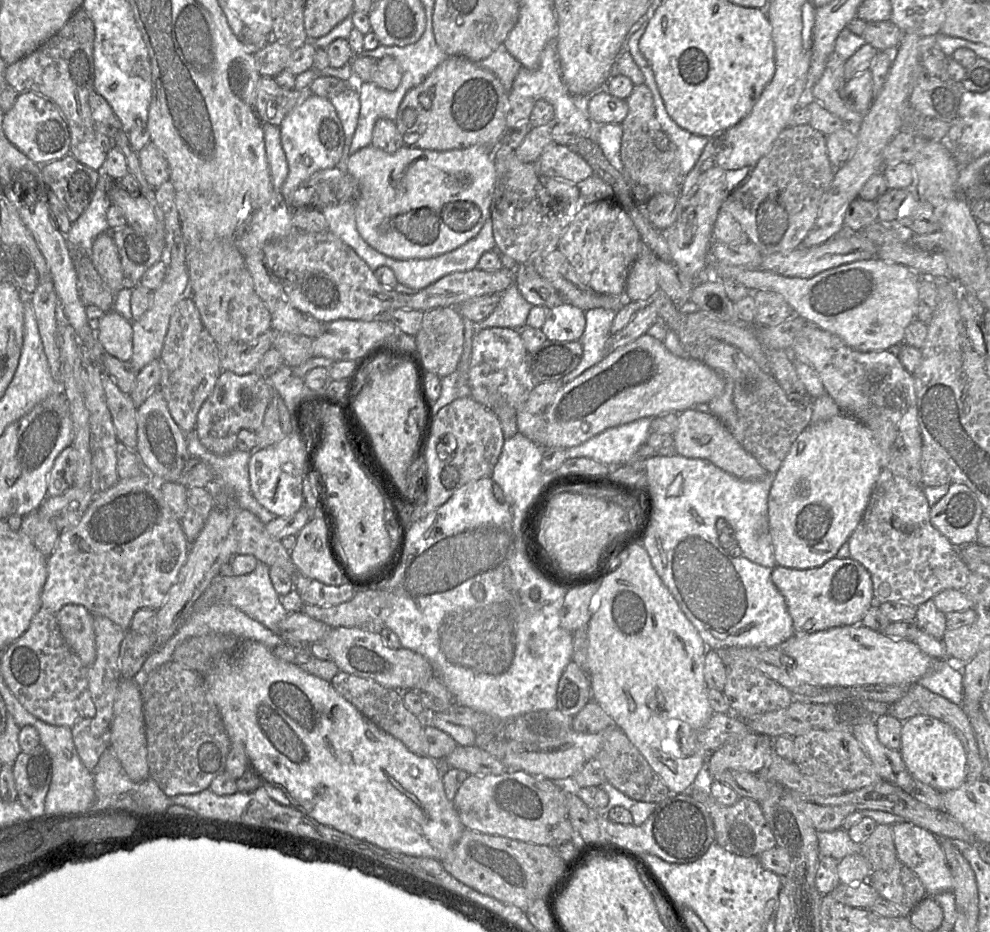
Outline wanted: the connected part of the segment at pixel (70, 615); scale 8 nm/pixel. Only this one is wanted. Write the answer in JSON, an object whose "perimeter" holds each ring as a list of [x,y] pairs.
{"perimeter":[[[66,604],[55,618],[65,641],[84,666],[93,664],[96,658],[93,614],[83,605]]]}

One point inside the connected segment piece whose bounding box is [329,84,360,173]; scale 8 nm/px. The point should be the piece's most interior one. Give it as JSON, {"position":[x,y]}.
{"position":[347,104]}

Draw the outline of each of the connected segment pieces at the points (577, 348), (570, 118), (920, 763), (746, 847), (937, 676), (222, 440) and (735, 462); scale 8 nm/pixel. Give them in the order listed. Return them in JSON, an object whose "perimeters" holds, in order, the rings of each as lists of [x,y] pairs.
{"perimeters":[[[[546,340],[538,349],[528,352],[527,365],[535,385],[560,380],[581,361],[583,347],[579,340]]],[[[555,42],[548,43],[541,54],[540,66],[537,70],[531,71],[521,67],[516,74],[512,85],[512,91],[515,93],[532,98],[534,100],[543,99],[549,102],[555,111],[556,122],[563,124],[572,130],[575,134],[587,137],[597,142],[597,135],[600,124],[597,124],[590,116],[587,110],[589,100],[601,92],[602,89],[607,92],[606,88],[598,88],[582,97],[573,97],[563,81],[558,54],[555,48]]],[[[916,715],[905,720],[899,751],[912,778],[939,792],[957,789],[966,781],[966,754],[962,743],[951,727],[937,718]]],[[[691,788],[691,796],[702,803],[710,813],[715,831],[715,841],[727,851],[743,857],[759,856],[764,851],[777,846],[758,802],[741,797],[732,806],[723,806],[711,794]]],[[[950,659],[933,660],[930,670],[917,684],[943,696],[952,703],[962,705],[964,699],[963,671]]],[[[222,371],[211,395],[198,412],[195,432],[200,442],[215,455],[231,453],[236,449],[240,430],[257,431],[261,427],[271,397],[272,385],[258,374],[236,375],[230,371]]],[[[689,408],[678,414],[678,427],[672,435],[676,453],[686,458],[704,459],[723,471],[743,480],[755,481],[768,473],[713,414]]]]}

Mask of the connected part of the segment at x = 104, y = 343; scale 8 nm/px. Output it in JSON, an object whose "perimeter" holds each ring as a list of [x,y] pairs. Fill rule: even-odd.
{"perimeter":[[[114,309],[100,321],[96,338],[105,353],[122,362],[130,362],[133,353],[132,323]]]}

